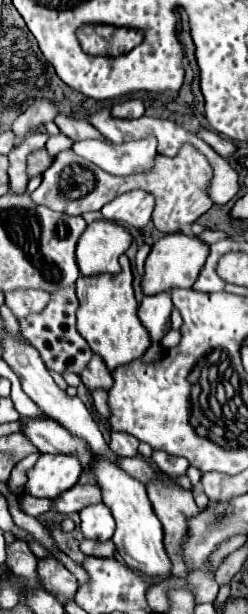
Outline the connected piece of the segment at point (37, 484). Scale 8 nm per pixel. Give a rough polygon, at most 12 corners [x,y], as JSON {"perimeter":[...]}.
{"perimeter":[[40,455],[26,493],[54,499],[74,487],[82,465],[74,455]]}

